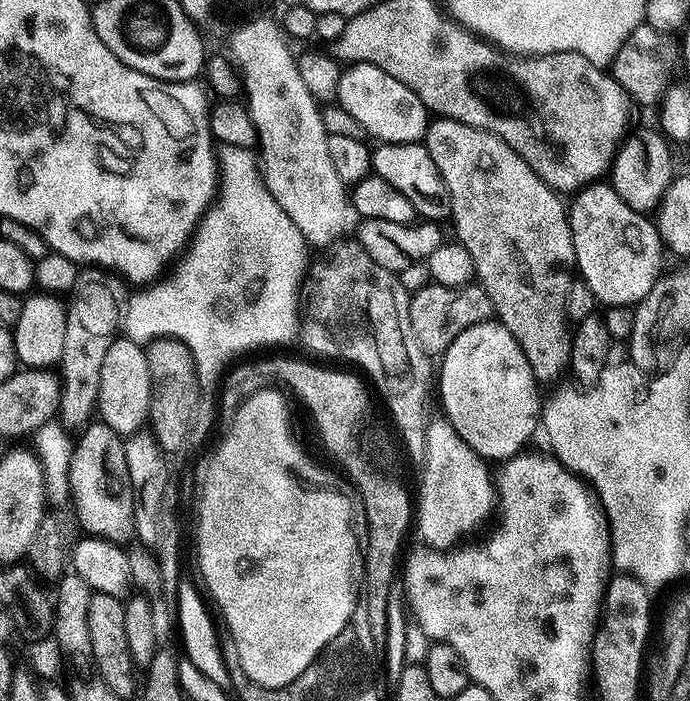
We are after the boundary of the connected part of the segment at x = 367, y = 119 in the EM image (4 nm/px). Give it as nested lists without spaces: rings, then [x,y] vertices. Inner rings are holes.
[[[356,62],[345,67],[340,73],[336,100],[339,107],[345,108],[353,118],[362,122],[369,137],[377,136],[377,141],[386,144],[415,144],[423,141],[424,135],[428,133],[430,113],[418,94],[373,64]]]

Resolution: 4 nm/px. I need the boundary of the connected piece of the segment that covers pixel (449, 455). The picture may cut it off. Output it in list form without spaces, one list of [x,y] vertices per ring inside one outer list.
[[[433,419],[428,425],[424,443],[424,485],[420,488],[419,506],[414,512],[414,528],[420,531],[425,545],[437,550],[452,550],[463,536],[480,528],[498,508],[498,488],[494,476],[488,473],[489,465],[454,430],[446,419]]]

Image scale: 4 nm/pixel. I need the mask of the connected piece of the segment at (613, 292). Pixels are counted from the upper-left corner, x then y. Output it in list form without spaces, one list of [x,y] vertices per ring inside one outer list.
[[[593,182],[580,189],[571,197],[568,208],[568,221],[574,238],[574,254],[576,255],[576,272],[590,290],[594,290],[594,298],[604,306],[635,306],[654,290],[656,281],[662,275],[660,267],[664,264],[666,249],[660,240],[660,231],[645,213],[634,210],[618,198],[611,183]]]

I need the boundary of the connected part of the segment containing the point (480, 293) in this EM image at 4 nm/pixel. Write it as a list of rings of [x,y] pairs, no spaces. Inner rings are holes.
[[[430,282],[422,290],[411,293],[411,297],[410,326],[414,326],[414,338],[418,338],[422,350],[426,350],[428,355],[433,358],[443,357],[444,351],[452,345],[454,338],[458,338],[458,334],[462,334],[462,330],[470,330],[470,326],[487,324],[494,316],[490,294],[484,289],[483,284],[479,282],[463,284],[457,288]]]

